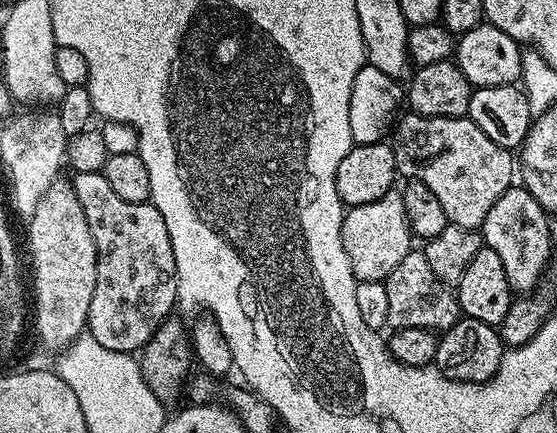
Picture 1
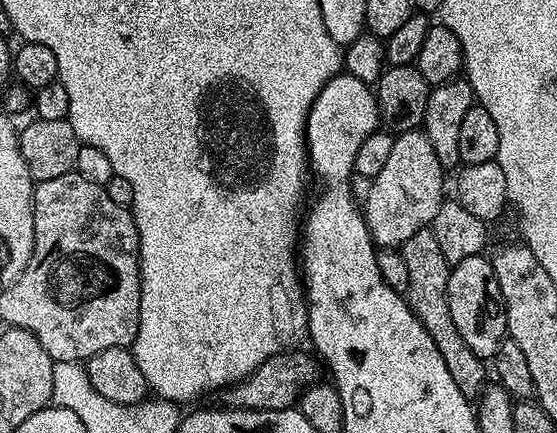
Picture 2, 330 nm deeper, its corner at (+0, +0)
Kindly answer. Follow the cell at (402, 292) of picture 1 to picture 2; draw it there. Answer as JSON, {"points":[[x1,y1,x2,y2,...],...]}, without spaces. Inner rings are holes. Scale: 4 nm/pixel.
{"points":[[431,227,418,230,414,238,410,238,402,245,402,251,406,270,410,270,410,282,406,293,410,310,416,315,418,322,422,322,426,334,434,338,434,346,438,346,438,354,442,354,446,370,450,370,458,390,462,390,468,401,475,401,486,387,486,379,484,380,486,364,478,358,478,354,474,354,474,350,470,350,470,346,466,346,458,326,454,326,454,318,450,318,450,302,446,294,450,265,446,262,446,254,442,254,438,238,434,238]]}

